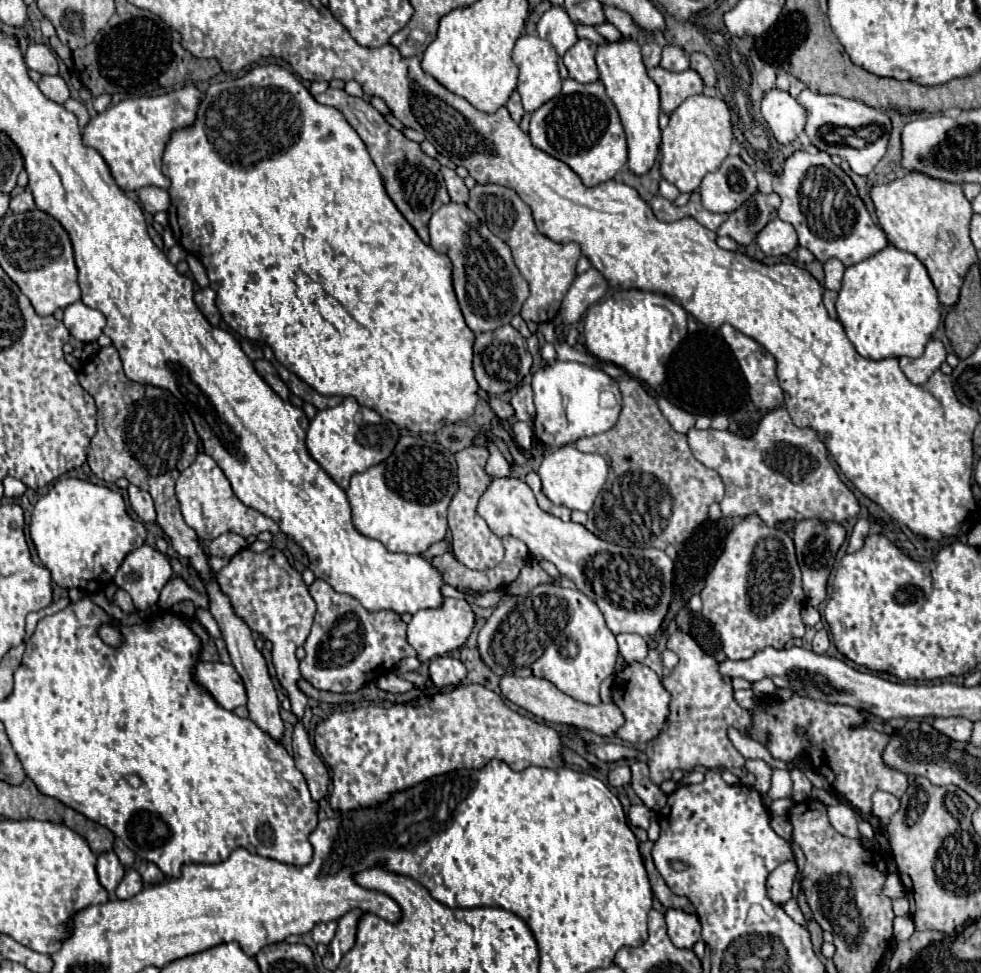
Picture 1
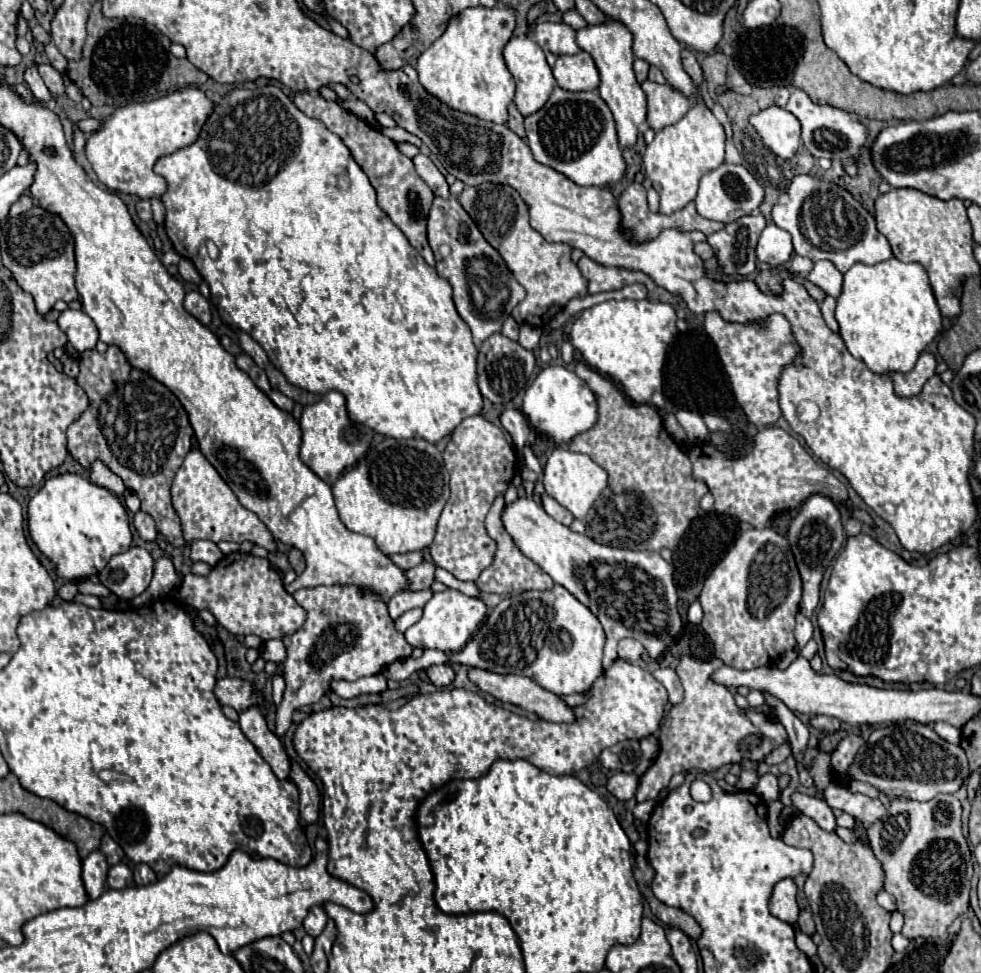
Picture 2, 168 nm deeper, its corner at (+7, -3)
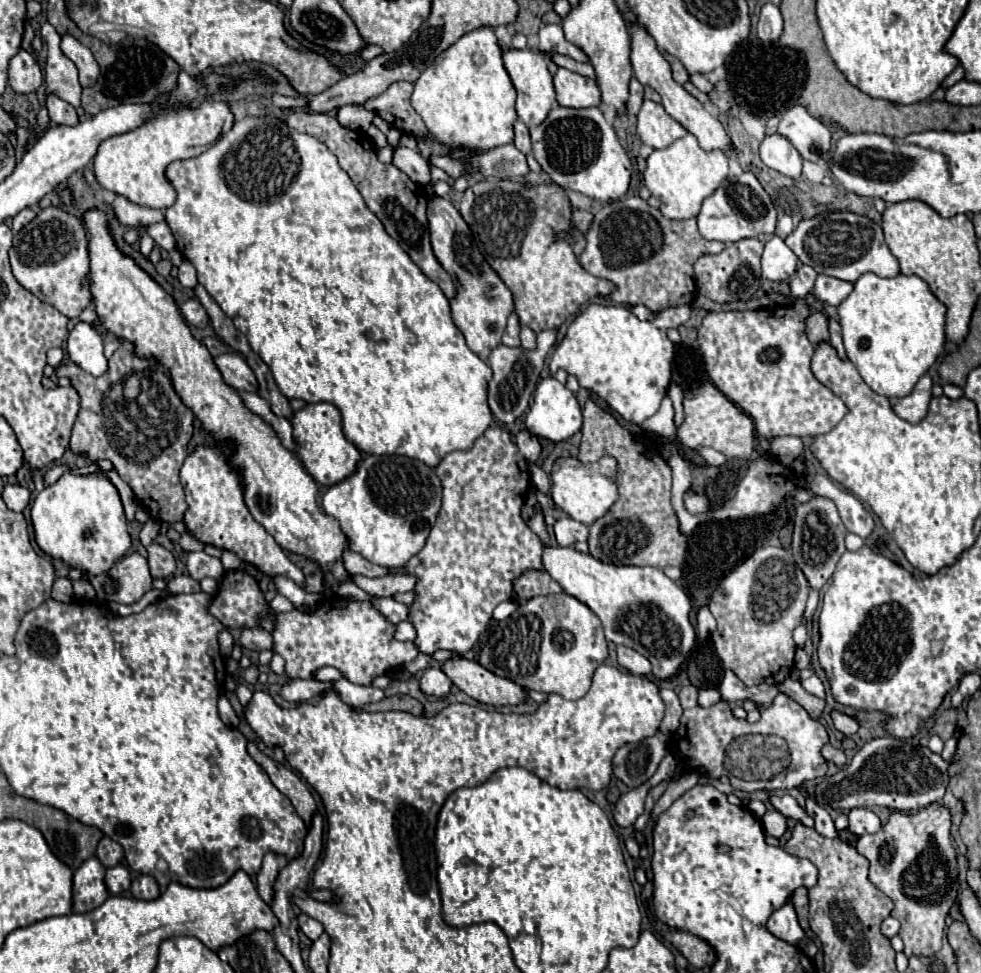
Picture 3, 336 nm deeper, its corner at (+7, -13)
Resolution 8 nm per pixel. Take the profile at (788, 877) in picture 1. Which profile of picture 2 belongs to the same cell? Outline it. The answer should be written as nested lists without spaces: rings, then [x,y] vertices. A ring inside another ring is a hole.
[[[783,878],[781,882],[777,882],[777,886],[773,888],[773,894],[771,894],[771,900],[769,900],[771,914],[793,924],[799,914],[795,894],[797,894],[797,888],[791,878]]]

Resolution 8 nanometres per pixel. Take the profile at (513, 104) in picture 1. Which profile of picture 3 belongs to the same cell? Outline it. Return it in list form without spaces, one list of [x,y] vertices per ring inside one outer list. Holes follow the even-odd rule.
[[[515,122],[515,148],[523,154],[529,154],[531,152],[531,138],[529,138],[529,130],[523,122]]]

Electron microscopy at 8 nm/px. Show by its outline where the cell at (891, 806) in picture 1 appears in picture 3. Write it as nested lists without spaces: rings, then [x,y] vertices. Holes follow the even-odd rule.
[[[867,808],[849,810],[849,832],[863,836],[863,834],[875,834],[879,828],[881,828],[881,822],[871,810]]]

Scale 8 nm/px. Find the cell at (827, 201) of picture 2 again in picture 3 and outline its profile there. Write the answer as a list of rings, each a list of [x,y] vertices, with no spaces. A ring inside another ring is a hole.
[[[829,212],[809,220],[801,220],[785,242],[797,254],[797,258],[803,264],[811,266],[817,274],[833,276],[847,282],[855,282],[865,272],[873,272],[883,278],[899,274],[899,262],[887,248],[881,226],[859,214]]]

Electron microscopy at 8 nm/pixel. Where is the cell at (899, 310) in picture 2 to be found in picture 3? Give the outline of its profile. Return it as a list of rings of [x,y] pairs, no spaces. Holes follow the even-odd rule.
[[[863,274],[853,292],[839,304],[839,322],[843,328],[843,344],[847,358],[855,364],[863,380],[881,396],[907,396],[917,380],[927,374],[927,370],[941,356],[945,346],[945,304],[929,290],[927,282],[919,276],[899,274],[895,278],[881,278],[875,274]]]

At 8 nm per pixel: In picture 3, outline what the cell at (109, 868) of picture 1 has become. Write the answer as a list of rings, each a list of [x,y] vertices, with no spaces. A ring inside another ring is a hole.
[[[93,856],[81,864],[73,874],[73,912],[89,912],[109,898],[105,888],[105,868]]]

